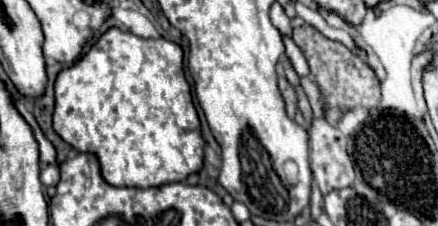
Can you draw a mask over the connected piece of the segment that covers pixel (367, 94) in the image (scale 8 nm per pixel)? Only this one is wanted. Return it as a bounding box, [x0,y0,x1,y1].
[293,25,381,125]

